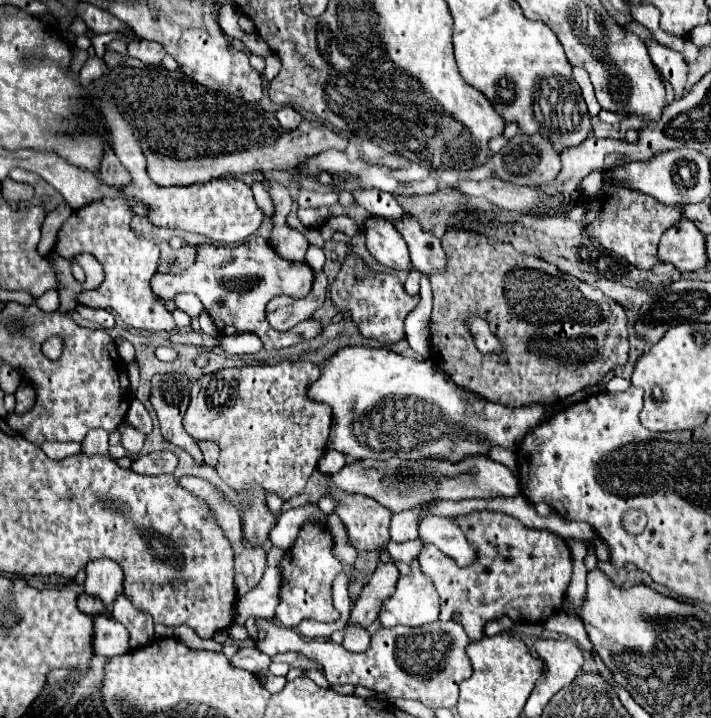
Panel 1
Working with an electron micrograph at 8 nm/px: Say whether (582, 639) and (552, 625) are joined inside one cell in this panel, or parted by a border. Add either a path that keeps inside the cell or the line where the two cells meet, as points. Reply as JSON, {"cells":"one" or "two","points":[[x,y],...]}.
{"cells":"one","points":[[581,637]]}

